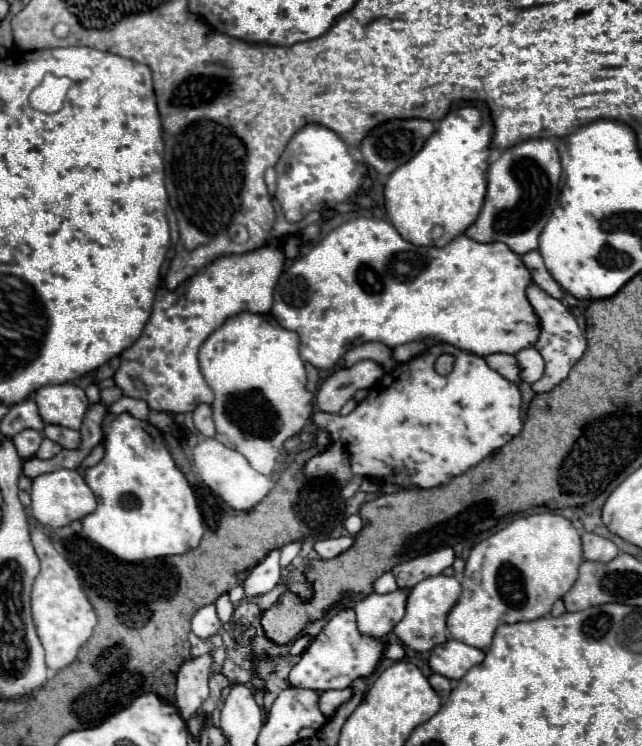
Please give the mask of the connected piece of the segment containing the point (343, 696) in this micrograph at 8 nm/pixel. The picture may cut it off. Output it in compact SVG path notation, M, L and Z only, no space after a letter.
M339 689L339 691L323 691L319 697L319 709L325 717L331 717L345 701L349 701L353 697L353 689Z

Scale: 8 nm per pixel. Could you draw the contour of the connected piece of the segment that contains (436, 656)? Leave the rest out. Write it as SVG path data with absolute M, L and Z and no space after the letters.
M449 639L441 645L437 645L433 651L431 651L431 657L429 657L429 667L439 673L439 675L445 675L447 679L461 679L471 667L479 665L483 661L485 653L477 647L471 647L471 645L465 645L461 641L455 641L455 639Z

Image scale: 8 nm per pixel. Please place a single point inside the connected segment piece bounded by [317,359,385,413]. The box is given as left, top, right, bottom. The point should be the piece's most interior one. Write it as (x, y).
(339, 388)

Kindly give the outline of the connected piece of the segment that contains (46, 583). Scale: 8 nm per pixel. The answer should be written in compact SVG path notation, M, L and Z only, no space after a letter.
M35 529L31 533L31 541L35 547L35 553L41 561L41 571L33 583L33 593L31 593L33 623L35 623L41 643L45 647L47 665L51 669L59 671L75 661L79 647L89 639L89 635L95 627L97 617L85 595L77 568L71 565L60 552L61 545L54 545L43 529Z

